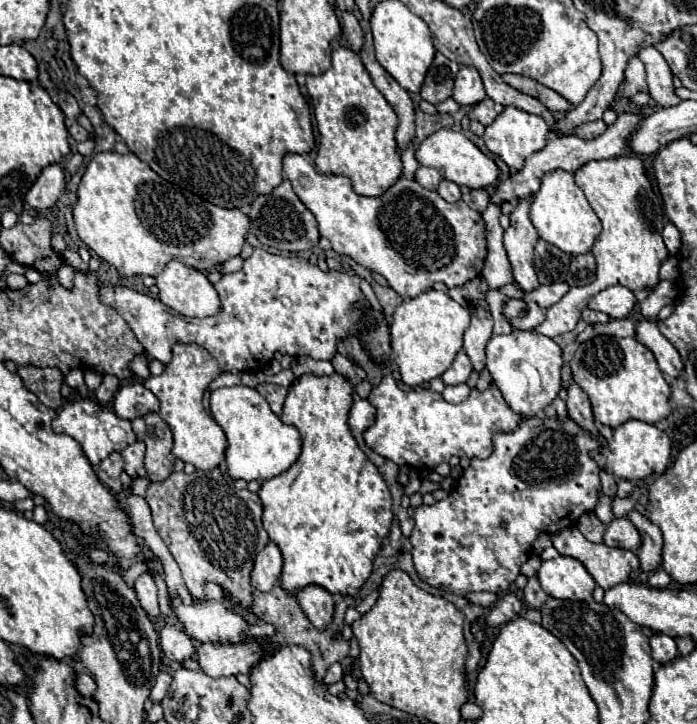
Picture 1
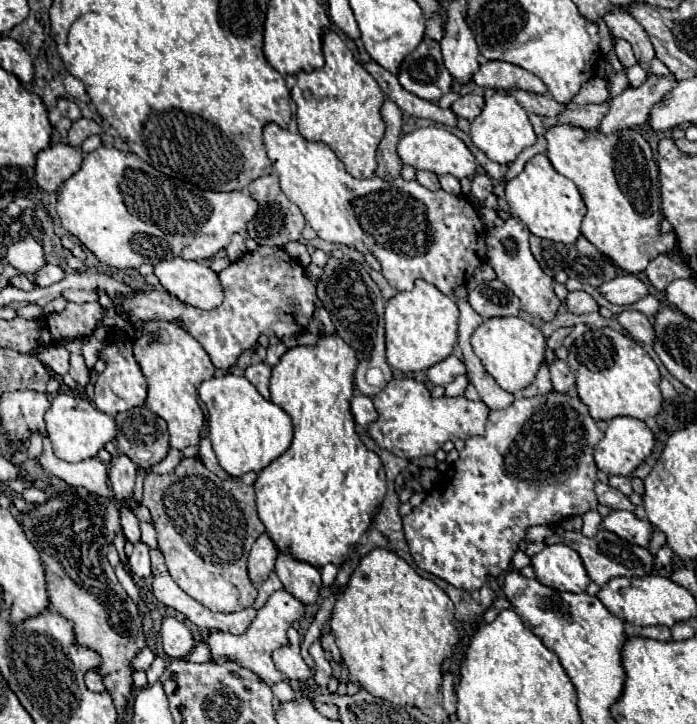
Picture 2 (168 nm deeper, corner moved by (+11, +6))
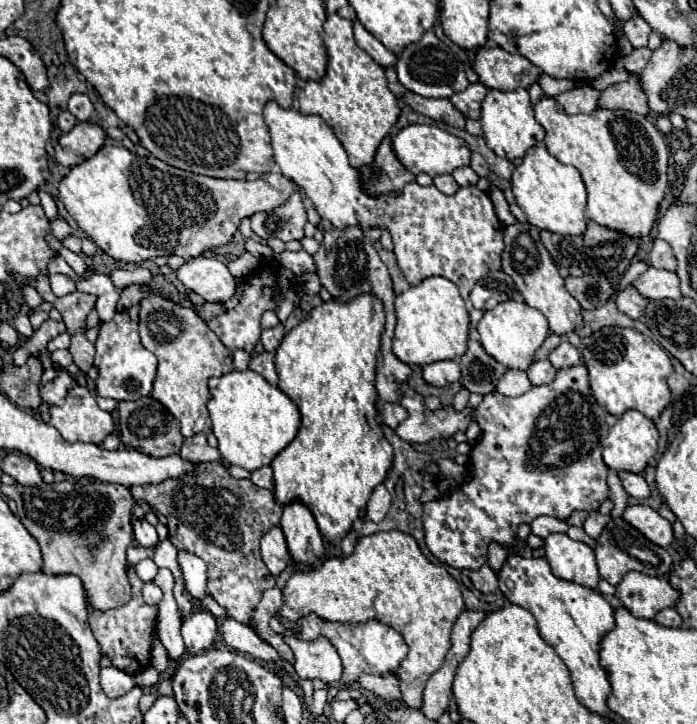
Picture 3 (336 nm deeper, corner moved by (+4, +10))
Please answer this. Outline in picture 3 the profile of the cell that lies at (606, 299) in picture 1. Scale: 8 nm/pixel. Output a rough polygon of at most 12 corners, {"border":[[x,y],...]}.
{"border":[[649,266],[631,286],[647,300],[681,298],[677,274]]}

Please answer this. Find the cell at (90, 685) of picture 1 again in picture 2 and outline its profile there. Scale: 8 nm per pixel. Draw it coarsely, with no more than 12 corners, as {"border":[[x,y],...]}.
{"border":[[96,670],[86,674],[92,692],[104,692],[106,686]]}

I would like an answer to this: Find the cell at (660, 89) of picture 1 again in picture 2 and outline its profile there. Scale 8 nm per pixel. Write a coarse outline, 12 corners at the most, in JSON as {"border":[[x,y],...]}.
{"border":[[612,6],[604,14],[614,38],[632,44],[638,64],[648,70],[654,48],[648,34],[626,12]]}

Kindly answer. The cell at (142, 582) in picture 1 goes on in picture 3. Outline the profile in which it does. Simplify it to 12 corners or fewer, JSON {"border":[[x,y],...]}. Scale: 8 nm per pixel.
{"border":[[147,520],[133,522],[135,542],[143,548],[159,544],[155,528]]}

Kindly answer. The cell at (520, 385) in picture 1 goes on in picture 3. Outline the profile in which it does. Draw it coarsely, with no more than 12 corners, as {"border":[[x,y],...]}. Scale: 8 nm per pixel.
{"border":[[515,300],[485,312],[485,352],[527,370],[549,336],[539,310]]}

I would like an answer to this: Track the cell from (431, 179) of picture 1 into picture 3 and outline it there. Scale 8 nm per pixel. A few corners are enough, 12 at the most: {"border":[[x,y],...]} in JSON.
{"border":[[435,176],[433,184],[443,194],[455,194],[459,184],[453,176]]}

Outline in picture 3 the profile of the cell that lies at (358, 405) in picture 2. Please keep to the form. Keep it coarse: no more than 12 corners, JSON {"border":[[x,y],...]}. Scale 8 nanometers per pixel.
{"border":[[379,402],[377,414],[389,428],[407,416],[397,402]]}

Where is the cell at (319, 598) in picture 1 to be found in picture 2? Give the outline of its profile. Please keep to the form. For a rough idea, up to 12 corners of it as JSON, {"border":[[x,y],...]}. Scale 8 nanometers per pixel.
{"border":[[278,550],[276,574],[300,602],[318,600],[318,566]]}

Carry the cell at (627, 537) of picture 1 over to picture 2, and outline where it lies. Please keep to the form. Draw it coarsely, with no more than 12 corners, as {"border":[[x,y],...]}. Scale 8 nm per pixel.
{"border":[[612,510],[602,526],[620,538],[646,548],[652,524],[632,512]]}

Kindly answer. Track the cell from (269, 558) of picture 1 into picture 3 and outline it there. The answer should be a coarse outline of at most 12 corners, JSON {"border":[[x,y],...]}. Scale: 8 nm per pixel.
{"border":[[281,528],[261,540],[261,558],[273,576],[287,568],[289,556]]}

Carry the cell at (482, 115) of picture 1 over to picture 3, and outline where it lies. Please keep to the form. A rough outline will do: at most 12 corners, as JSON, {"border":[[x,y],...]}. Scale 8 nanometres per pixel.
{"border":[[477,82],[449,100],[465,118],[477,120],[487,88]]}

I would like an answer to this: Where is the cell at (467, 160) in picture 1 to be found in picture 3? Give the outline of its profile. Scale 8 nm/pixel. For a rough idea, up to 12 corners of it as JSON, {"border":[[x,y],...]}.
{"border":[[411,124],[393,150],[411,174],[471,164],[469,144],[437,126]]}

